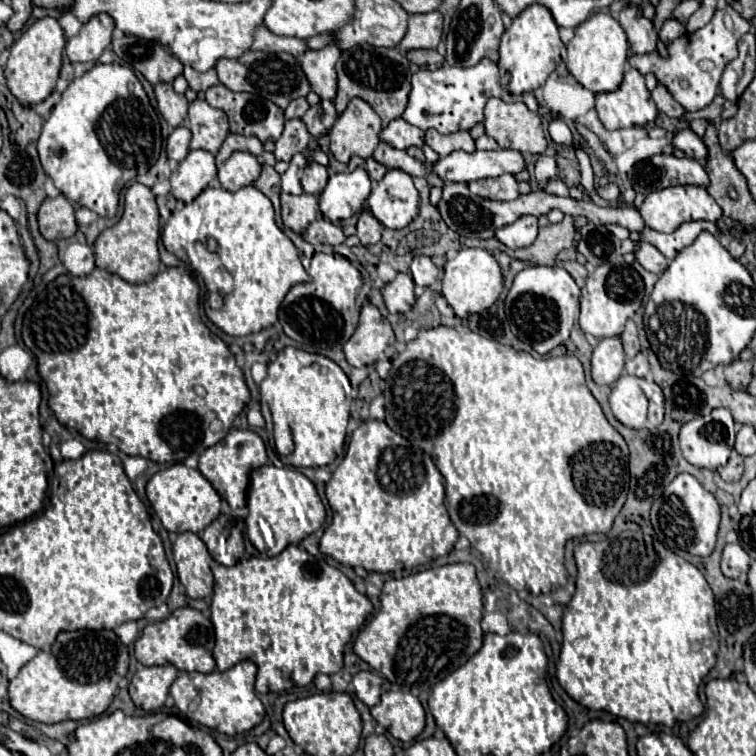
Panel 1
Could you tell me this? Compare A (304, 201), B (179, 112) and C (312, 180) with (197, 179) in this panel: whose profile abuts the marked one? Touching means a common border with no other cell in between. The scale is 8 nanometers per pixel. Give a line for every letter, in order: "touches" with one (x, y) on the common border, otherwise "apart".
A: apart
B: apart
C: apart

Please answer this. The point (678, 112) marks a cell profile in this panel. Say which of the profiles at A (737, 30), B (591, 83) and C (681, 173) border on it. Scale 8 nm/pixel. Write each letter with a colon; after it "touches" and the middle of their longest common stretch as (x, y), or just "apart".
A: touches (672, 96)
B: apart
C: apart

